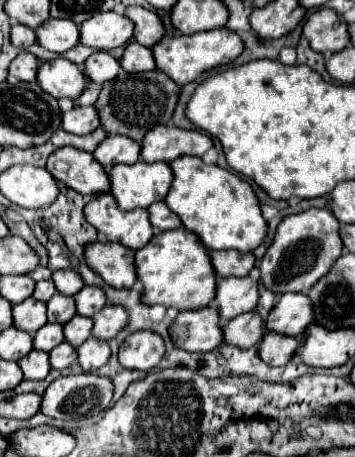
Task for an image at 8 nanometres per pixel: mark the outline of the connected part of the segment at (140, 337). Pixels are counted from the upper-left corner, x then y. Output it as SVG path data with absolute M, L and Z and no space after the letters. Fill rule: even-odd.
M140 330L124 340L118 352L118 360L126 368L150 372L160 364L164 352L166 352L166 344L160 334L150 330Z

